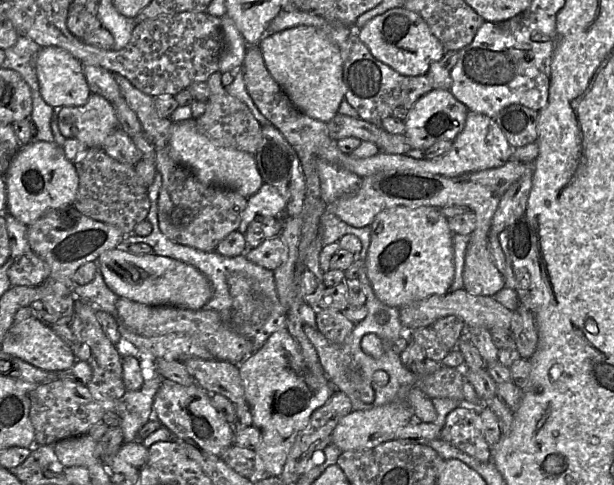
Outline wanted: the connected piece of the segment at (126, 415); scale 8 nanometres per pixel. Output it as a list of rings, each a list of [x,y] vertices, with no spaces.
[[[139,356],[139,359],[142,377],[144,379],[143,384],[138,390],[126,390],[123,397],[119,400],[119,405],[113,411],[119,416],[119,423],[113,426],[121,427],[124,443],[135,441],[142,426],[153,416],[153,400],[163,381],[163,378],[157,373],[154,365],[154,360],[157,358]]]

